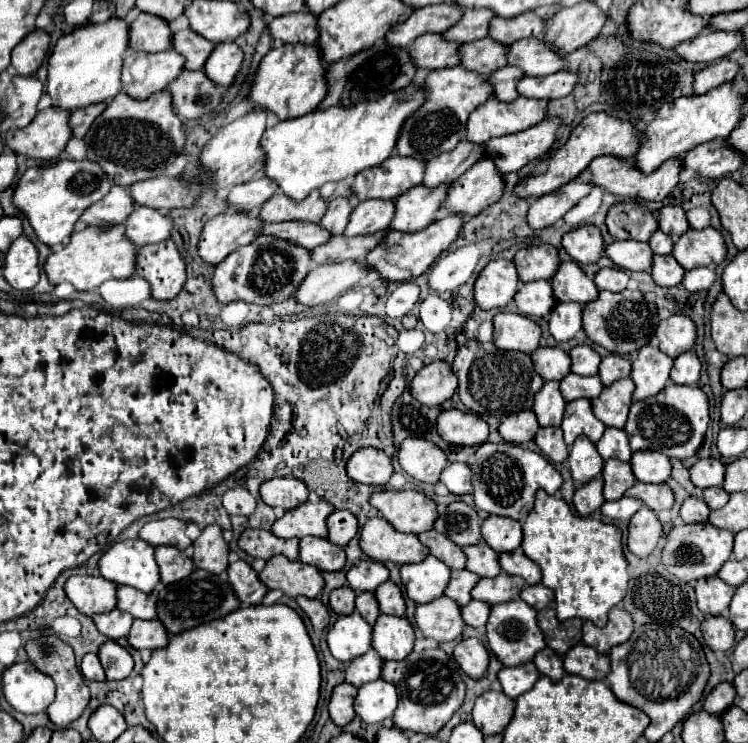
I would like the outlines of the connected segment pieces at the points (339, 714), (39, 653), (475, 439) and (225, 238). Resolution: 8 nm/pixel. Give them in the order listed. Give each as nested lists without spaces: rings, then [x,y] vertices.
[[[340,683],[340,685],[334,687],[328,711],[330,711],[332,721],[338,727],[344,727],[354,719],[354,715],[356,715],[354,713],[354,697],[356,697],[356,687],[354,685]]]
[[[48,635],[48,637],[40,637],[40,639],[32,639],[26,643],[26,653],[30,657],[30,661],[34,663],[34,667],[40,667],[42,673],[50,675],[56,683],[56,699],[54,703],[48,707],[48,717],[56,727],[68,727],[72,721],[76,721],[82,711],[88,707],[90,701],[90,691],[88,685],[84,683],[84,677],[80,675],[76,661],[74,661],[74,651],[68,643],[64,643],[62,639]]]
[[[446,409],[438,417],[438,433],[446,443],[480,445],[488,437],[488,423],[474,413]]]
[[[234,211],[216,215],[202,227],[202,235],[198,243],[200,259],[216,267],[232,251],[236,251],[236,247],[252,243],[260,233],[260,225],[262,221],[258,217],[250,217]]]

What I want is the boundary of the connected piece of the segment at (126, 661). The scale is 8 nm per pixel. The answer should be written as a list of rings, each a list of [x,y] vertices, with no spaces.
[[[106,641],[100,651],[98,651],[98,657],[100,657],[100,663],[106,671],[106,679],[110,681],[118,681],[118,679],[124,679],[132,673],[132,667],[134,667],[134,659],[132,655],[122,647],[118,645],[116,641]]]

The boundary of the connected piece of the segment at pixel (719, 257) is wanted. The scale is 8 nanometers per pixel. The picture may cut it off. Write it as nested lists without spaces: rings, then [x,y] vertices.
[[[706,227],[702,231],[690,229],[686,231],[674,245],[672,255],[680,265],[690,271],[704,265],[720,265],[726,259],[726,243],[720,231],[714,227]]]

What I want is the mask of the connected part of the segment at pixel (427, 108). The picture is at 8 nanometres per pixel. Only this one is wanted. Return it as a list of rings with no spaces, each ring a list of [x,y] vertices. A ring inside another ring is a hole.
[[[462,65],[450,69],[430,71],[424,79],[424,103],[420,111],[414,111],[406,121],[396,141],[396,153],[430,161],[440,153],[454,149],[464,139],[468,115],[492,95],[490,83],[486,83],[474,71],[466,71]]]

